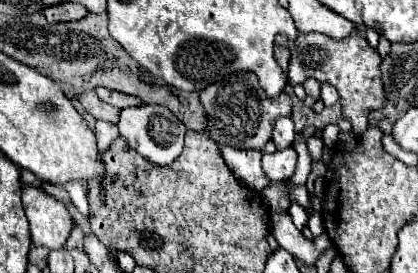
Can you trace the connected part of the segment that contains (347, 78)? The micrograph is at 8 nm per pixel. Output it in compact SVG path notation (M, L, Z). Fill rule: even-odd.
M354 31L346 39L332 39L322 33L308 33L308 35L298 35L296 41L290 41L286 35L276 37L278 45L288 45L292 51L290 63L288 63L288 79L292 85L304 83L304 79L314 77L320 83L330 83L338 95L340 103L344 109L350 109L350 115L342 115L352 123L352 131L356 137L360 137L366 131L368 125L368 113L382 109L386 105L386 93L384 93L384 83L382 83L382 73L380 73L380 55L376 49L372 49L366 39Z

